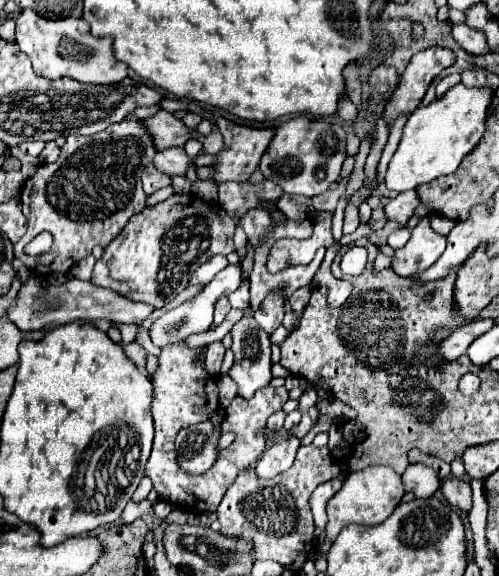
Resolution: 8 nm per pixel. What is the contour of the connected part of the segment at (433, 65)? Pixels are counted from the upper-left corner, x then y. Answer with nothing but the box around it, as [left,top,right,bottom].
[385,45,455,127]

